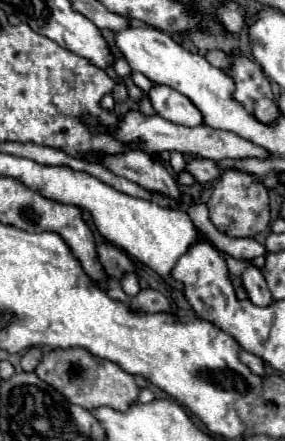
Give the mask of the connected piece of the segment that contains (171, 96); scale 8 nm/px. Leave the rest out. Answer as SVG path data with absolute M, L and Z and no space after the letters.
M154 85L148 91L148 99L152 103L152 109L166 121L184 127L196 127L202 123L202 115L192 105L192 101L168 85Z

